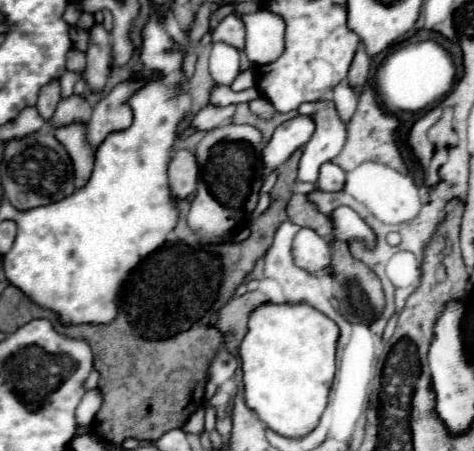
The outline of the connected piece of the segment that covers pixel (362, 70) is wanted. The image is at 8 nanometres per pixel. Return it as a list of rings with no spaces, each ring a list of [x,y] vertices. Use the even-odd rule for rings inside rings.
[[[359,45],[359,51],[357,51],[357,55],[355,55],[353,63],[351,63],[349,75],[347,75],[347,79],[345,79],[345,83],[347,83],[349,87],[357,89],[357,93],[363,91],[363,85],[365,85],[367,79],[369,79],[369,65],[371,65],[371,59],[369,59],[369,55],[365,53],[363,45]]]

